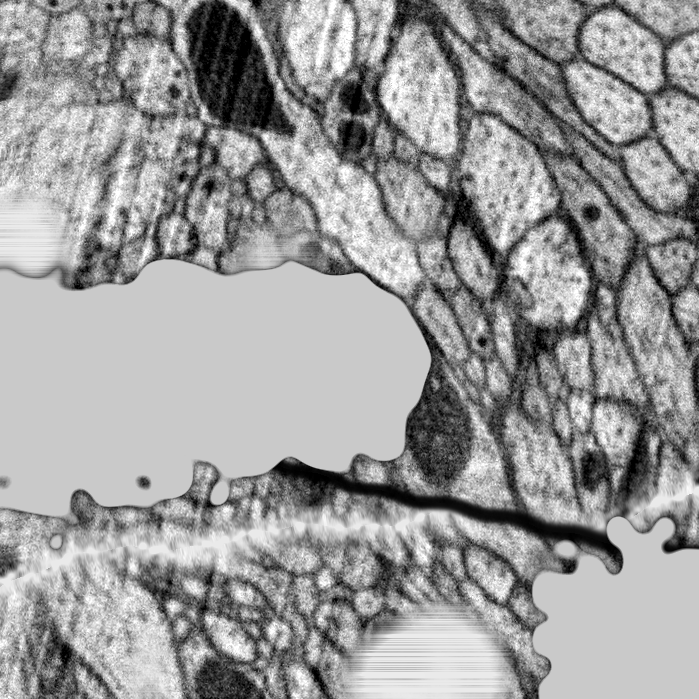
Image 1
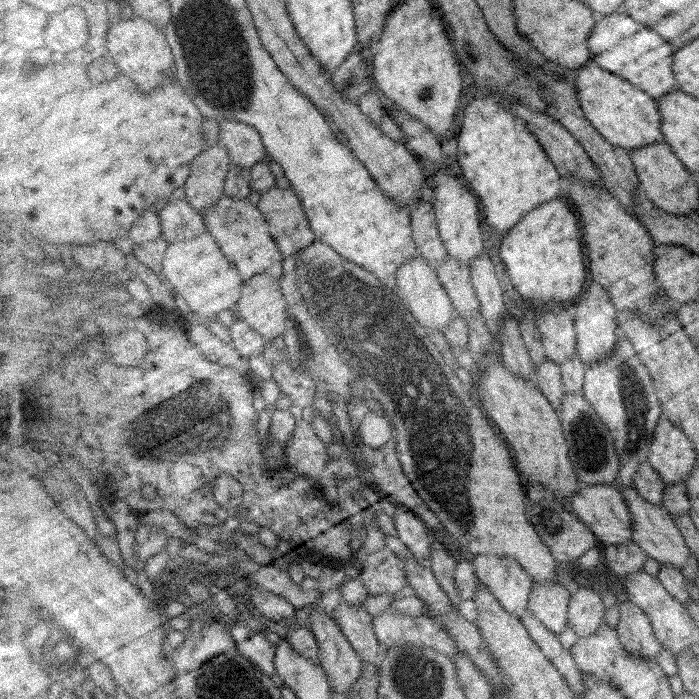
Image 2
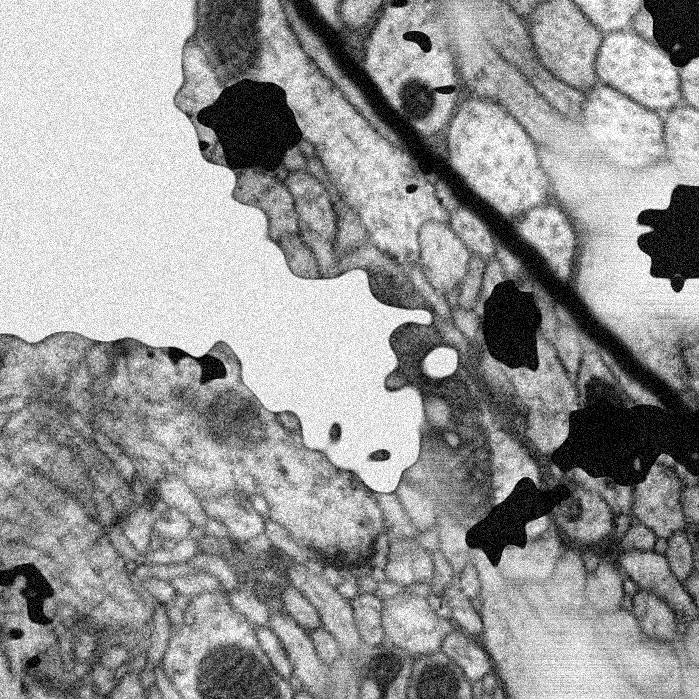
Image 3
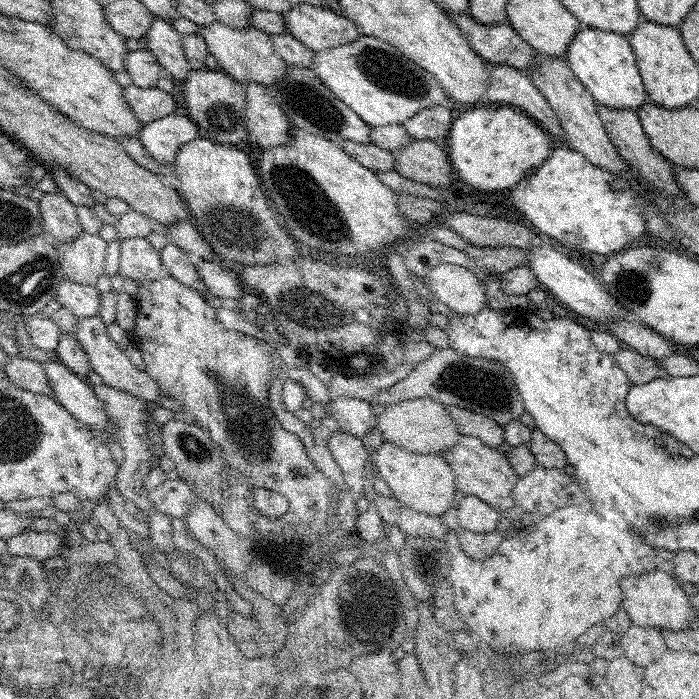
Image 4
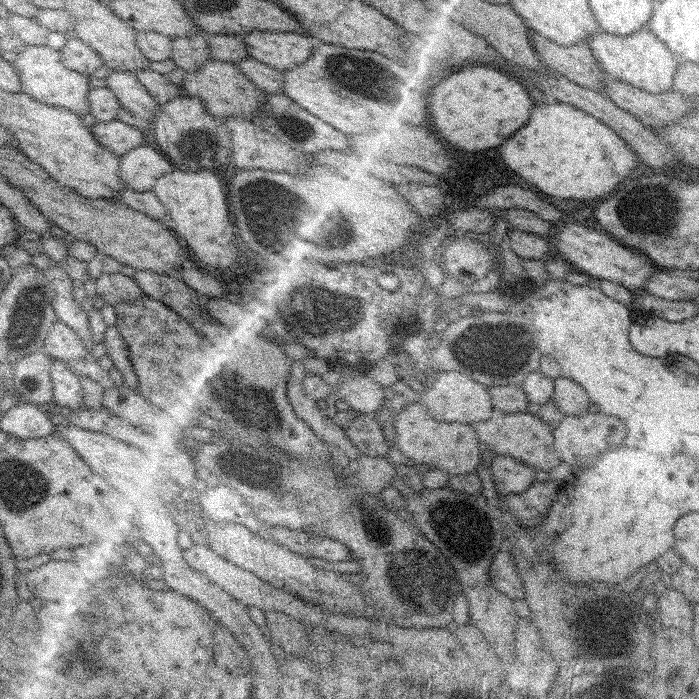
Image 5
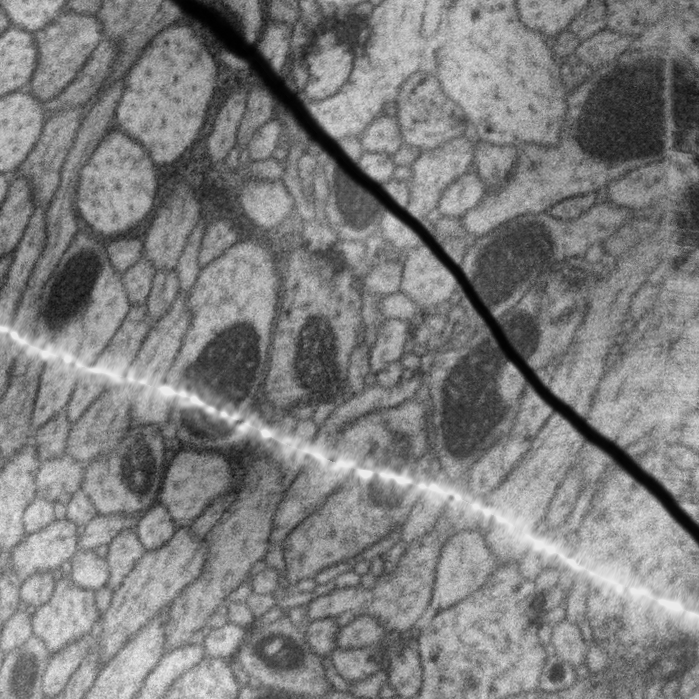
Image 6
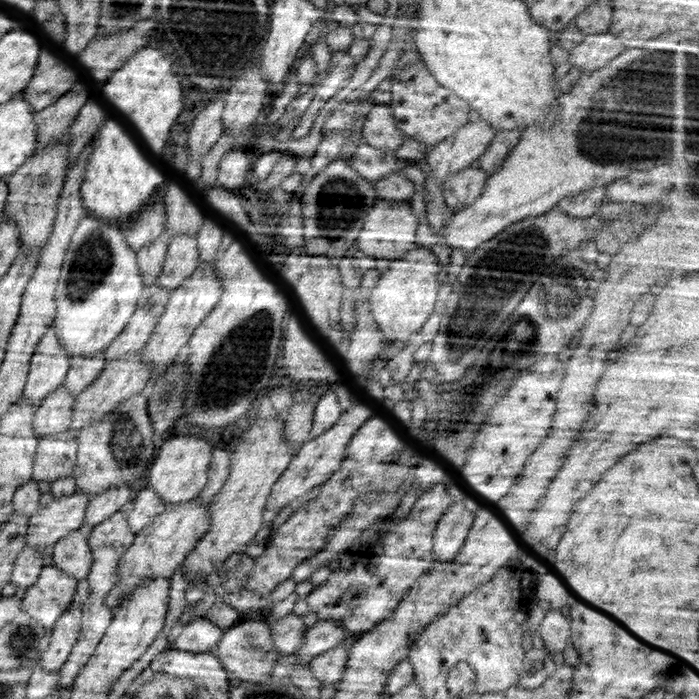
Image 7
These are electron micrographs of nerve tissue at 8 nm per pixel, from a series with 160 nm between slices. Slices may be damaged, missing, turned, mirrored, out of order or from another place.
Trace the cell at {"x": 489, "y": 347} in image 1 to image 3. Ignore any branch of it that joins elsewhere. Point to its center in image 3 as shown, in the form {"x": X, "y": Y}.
{"x": 468, "y": 221}

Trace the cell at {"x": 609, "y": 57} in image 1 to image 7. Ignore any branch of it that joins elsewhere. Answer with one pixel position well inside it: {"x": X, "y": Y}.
{"x": 2, "y": 73}

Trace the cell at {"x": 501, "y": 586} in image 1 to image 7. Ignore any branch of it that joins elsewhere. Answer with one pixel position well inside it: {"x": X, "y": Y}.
{"x": 147, "y": 506}

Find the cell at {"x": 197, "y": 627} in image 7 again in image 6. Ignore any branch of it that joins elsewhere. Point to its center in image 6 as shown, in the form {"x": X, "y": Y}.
{"x": 222, "y": 642}

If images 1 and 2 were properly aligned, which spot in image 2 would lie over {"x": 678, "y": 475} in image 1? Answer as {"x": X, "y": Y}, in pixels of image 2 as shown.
{"x": 671, "y": 454}

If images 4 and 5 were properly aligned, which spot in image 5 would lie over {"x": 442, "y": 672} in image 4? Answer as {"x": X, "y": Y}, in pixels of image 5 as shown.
{"x": 497, "y": 646}

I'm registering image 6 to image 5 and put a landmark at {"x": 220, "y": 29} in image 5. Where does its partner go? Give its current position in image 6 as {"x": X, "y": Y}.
{"x": 27, "y": 459}

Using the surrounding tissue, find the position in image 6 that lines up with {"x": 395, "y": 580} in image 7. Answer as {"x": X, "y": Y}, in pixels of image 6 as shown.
{"x": 405, "y": 585}

